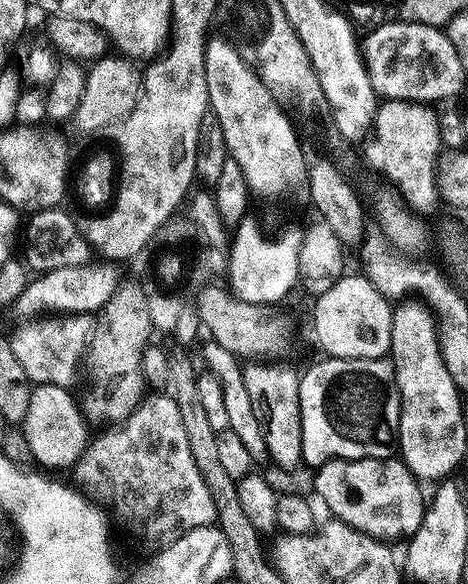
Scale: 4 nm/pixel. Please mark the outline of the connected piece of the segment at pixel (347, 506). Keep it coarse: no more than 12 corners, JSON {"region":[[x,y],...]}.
{"region":[[400,459],[335,461],[315,489],[336,520],[380,541],[426,512]]}

